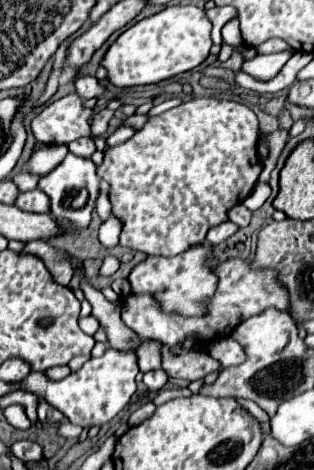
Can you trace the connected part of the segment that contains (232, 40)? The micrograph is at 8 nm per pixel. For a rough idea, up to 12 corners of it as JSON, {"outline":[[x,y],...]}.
{"outline":[[239,19],[227,21],[223,27],[223,43],[239,47]]}

